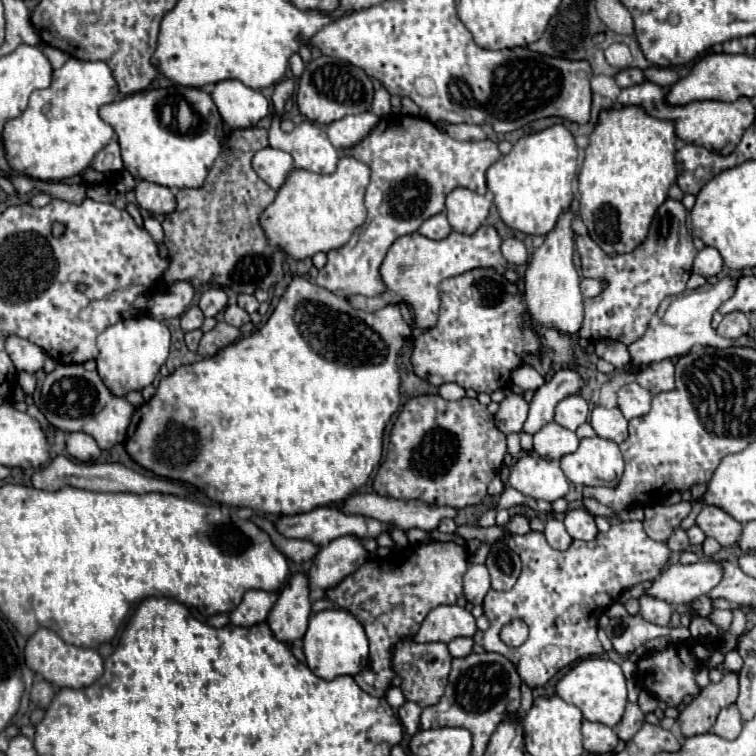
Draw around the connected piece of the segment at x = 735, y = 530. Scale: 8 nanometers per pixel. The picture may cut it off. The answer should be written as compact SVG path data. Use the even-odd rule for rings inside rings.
M704 506L696 518L696 526L700 526L706 536L716 538L724 548L734 546L742 532L742 524L718 506Z

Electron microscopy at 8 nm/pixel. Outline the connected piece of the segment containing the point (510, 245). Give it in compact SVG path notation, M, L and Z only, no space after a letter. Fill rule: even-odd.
M508 238L502 242L502 254L512 266L524 266L528 262L526 246L516 238Z

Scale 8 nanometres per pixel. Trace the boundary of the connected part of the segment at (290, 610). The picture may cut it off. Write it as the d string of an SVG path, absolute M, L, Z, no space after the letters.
M302 572L290 576L278 594L274 608L270 610L268 624L278 636L278 640L290 644L304 636L310 618L310 598L308 598L308 578Z

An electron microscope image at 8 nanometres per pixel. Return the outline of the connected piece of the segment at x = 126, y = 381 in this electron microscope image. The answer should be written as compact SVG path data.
M140 316L132 320L120 320L114 326L108 326L100 336L98 336L98 374L110 394L114 396L126 396L128 392L136 390L140 392L160 372L160 368L168 360L170 352L170 332L164 322L152 320L150 316Z

